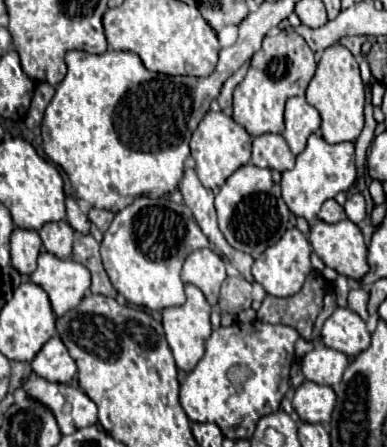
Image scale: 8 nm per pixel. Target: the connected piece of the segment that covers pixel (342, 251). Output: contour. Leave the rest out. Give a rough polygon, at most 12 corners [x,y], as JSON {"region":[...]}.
{"region":[[348,218],[316,222],[324,264],[356,282],[368,274],[366,240]]}

